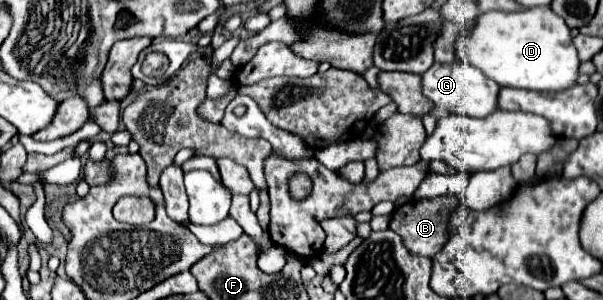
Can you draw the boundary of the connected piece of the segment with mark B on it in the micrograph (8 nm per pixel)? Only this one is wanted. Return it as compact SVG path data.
M433 197L433 199L421 199L421 201L407 201L399 207L395 207L391 221L389 221L389 229L399 233L399 237L403 237L403 245L407 245L407 249L417 255L417 257L433 257L435 253L439 253L439 249L445 245L447 241L447 221L449 221L449 213L459 205L457 197Z

